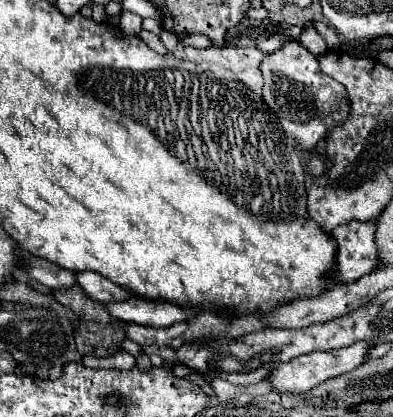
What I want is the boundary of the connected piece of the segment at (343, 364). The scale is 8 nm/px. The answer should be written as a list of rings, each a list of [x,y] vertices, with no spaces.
[[[362,341],[358,345],[348,345],[348,347],[342,347],[342,349],[334,349],[334,351],[312,351],[312,353],[306,353],[306,355],[300,355],[300,357],[294,357],[292,361],[284,363],[284,365],[278,365],[274,367],[266,379],[268,383],[280,391],[280,393],[306,393],[310,391],[312,387],[316,387],[318,383],[330,379],[330,377],[338,377],[342,373],[348,373],[350,369],[356,369],[358,365],[362,365],[364,357],[366,357],[366,351],[368,351],[370,345],[362,345]]]

